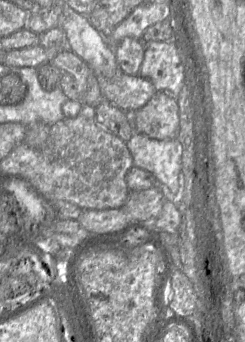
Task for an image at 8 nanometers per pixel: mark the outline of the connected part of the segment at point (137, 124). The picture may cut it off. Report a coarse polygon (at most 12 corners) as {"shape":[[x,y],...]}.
{"shape":[[156,92],[133,113],[135,133],[177,138],[175,97]]}

